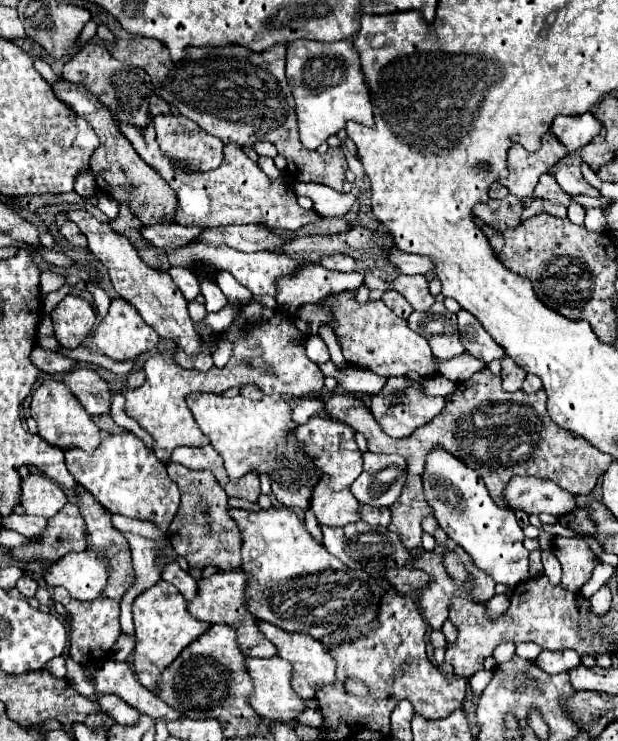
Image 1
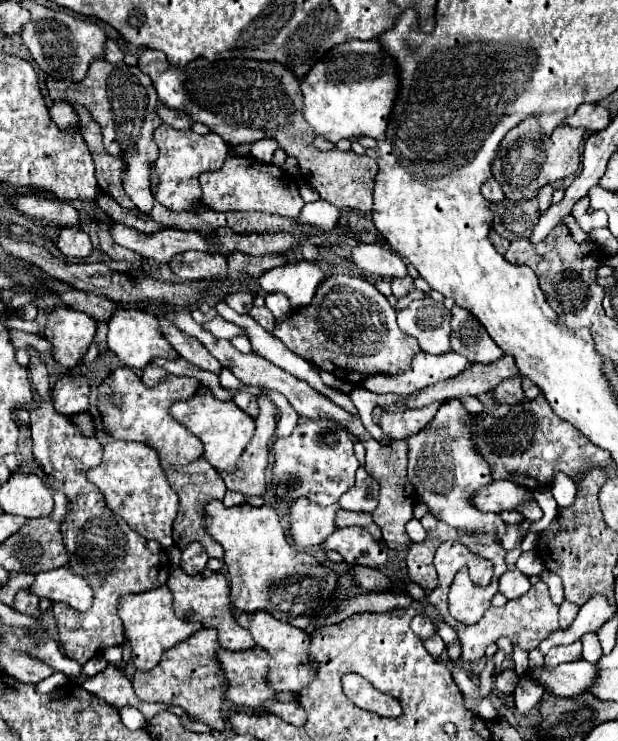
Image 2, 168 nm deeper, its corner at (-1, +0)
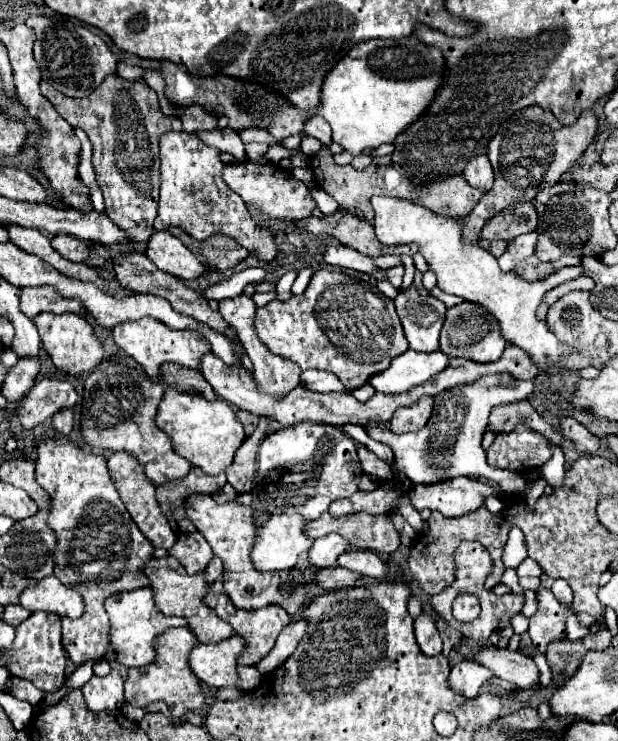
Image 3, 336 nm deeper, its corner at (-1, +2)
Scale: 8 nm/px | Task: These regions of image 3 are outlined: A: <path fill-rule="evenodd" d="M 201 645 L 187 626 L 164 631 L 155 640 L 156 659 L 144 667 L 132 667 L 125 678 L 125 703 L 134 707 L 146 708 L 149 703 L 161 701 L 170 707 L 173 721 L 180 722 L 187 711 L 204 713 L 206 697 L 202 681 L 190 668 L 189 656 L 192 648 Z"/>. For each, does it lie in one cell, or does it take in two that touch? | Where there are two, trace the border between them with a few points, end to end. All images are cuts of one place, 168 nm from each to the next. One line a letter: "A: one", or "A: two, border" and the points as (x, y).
A: one

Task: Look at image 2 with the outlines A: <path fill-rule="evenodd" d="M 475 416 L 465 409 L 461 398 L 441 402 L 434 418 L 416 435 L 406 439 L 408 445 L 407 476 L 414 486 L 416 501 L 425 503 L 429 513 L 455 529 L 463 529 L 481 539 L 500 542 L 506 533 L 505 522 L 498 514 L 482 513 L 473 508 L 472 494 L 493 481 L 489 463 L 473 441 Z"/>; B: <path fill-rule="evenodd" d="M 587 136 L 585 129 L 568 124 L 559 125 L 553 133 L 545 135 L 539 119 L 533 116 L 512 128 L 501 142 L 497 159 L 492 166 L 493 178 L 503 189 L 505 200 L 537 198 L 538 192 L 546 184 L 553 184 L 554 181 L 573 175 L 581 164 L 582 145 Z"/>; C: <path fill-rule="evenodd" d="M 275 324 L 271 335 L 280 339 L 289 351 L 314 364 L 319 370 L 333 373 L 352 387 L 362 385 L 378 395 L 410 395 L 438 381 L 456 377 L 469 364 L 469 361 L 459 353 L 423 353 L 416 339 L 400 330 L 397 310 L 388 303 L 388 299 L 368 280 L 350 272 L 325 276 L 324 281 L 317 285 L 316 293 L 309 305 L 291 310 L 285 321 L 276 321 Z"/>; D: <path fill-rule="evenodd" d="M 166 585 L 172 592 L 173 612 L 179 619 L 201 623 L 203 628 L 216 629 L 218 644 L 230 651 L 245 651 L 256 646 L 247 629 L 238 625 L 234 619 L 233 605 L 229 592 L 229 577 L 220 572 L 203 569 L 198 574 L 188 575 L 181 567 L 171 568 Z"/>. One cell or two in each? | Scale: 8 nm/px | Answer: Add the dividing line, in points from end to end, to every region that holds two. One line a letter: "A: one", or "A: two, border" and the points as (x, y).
A: one
B: one
C: two, border (420, 349), (405, 370), (396, 374), (369, 375), (361, 384)
D: one

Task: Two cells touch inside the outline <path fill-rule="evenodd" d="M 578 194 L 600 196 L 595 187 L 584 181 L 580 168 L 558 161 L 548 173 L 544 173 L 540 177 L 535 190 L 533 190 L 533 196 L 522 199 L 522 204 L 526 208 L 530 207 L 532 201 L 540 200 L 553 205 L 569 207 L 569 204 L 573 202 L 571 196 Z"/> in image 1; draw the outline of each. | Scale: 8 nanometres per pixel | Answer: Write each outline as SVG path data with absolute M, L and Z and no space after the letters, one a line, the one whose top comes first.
M558 161L556 165L548 171L558 185L569 195L586 194L592 197L599 197L599 191L584 181L580 168L575 165L567 165L563 161Z
M544 173L540 177L535 190L533 190L533 196L522 199L522 204L524 208L530 207L532 201L540 200L541 202L550 203L553 205L564 205L564 207L569 207L569 204L573 202L571 199L572 195L566 193L566 191L561 188L555 178L550 175L550 173Z

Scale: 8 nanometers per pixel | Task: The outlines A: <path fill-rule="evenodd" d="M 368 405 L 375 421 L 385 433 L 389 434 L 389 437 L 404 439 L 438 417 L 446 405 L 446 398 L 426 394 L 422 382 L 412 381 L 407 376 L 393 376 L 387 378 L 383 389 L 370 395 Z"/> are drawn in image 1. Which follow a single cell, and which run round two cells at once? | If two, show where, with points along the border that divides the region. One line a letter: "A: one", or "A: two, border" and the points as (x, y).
A: one

